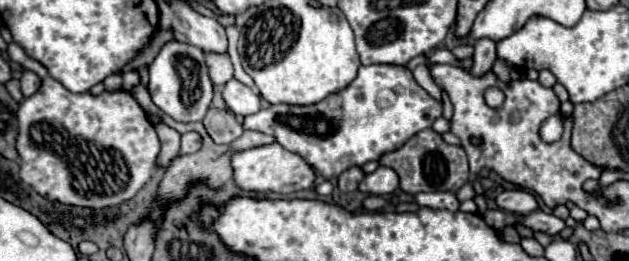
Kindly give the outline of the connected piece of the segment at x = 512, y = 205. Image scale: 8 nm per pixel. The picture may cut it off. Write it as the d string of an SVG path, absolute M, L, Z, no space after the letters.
M506 190L496 196L496 204L498 208L518 214L518 216L528 216L538 210L536 198L526 190Z

